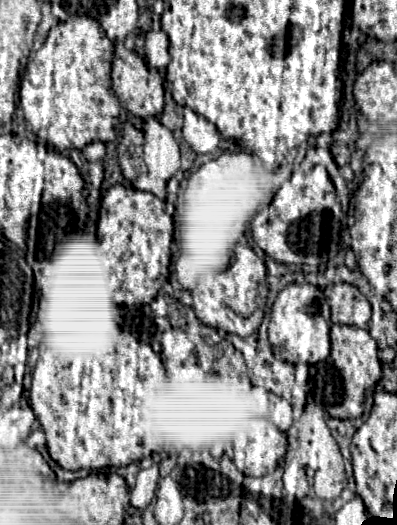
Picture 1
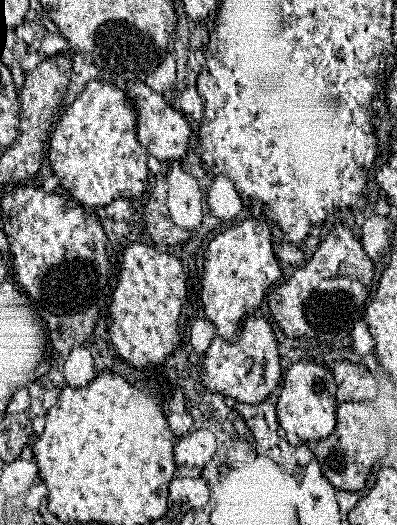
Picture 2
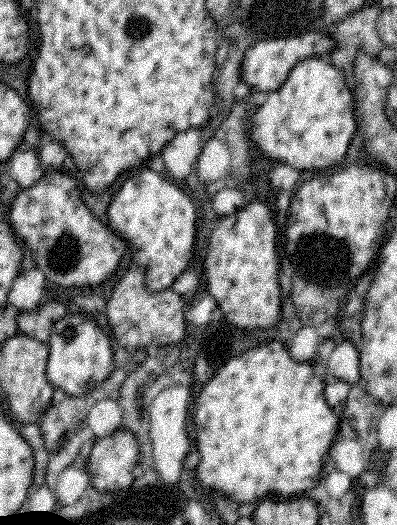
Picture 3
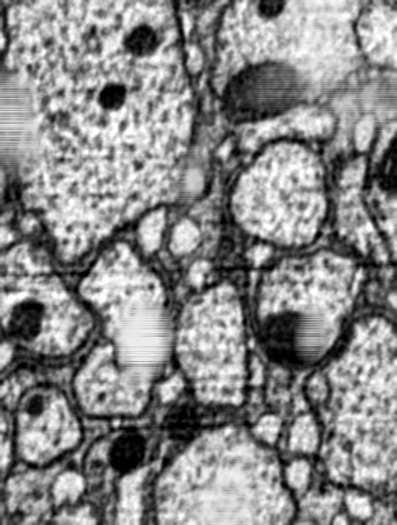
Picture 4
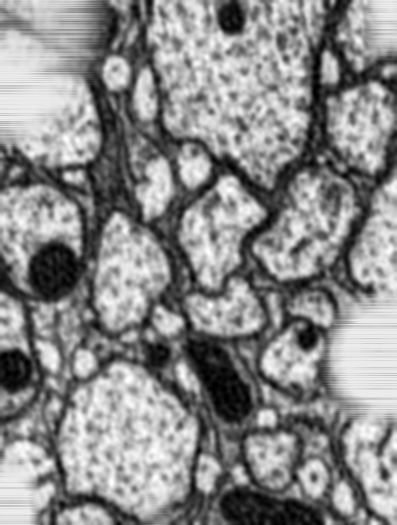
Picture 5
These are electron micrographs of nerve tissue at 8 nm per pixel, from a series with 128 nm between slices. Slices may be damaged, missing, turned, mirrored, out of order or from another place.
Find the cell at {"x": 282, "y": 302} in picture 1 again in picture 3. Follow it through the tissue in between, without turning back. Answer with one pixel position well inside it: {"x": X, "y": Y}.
{"x": 80, "y": 357}

